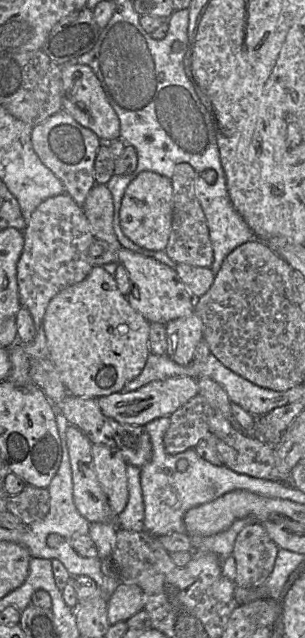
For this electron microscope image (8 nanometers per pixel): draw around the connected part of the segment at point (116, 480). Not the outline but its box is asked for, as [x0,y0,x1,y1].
[92,445,128,517]

